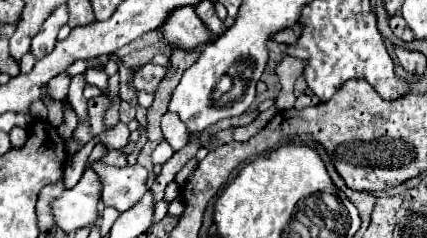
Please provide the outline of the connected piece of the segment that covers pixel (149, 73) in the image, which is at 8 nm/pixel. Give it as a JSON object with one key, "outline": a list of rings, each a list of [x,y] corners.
{"outline":[[[144,64],[134,72],[134,88],[154,94],[164,76],[166,76],[166,68],[164,66]]]}

